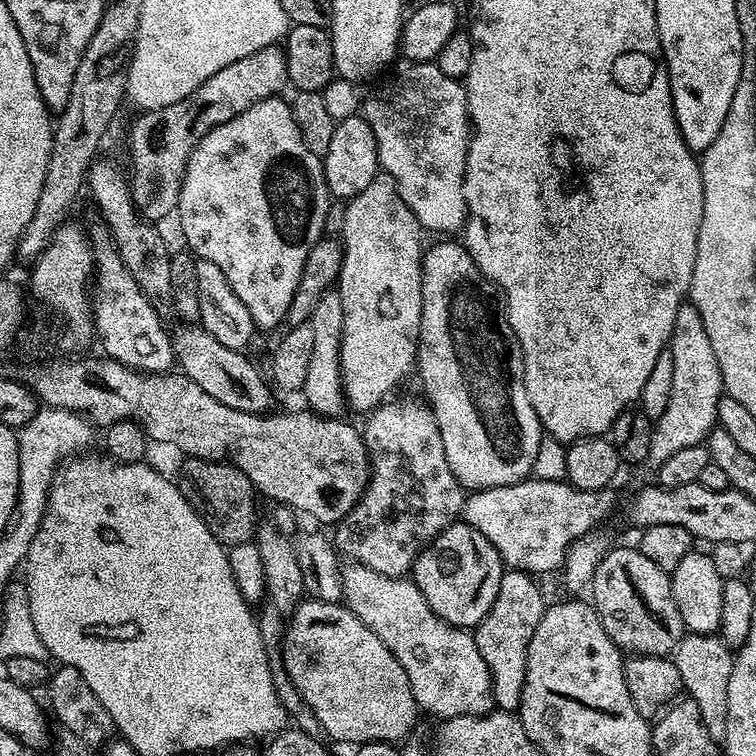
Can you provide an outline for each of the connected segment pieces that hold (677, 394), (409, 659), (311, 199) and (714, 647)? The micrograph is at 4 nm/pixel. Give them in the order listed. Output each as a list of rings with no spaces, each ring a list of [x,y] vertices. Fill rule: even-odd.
[[[691,302],[680,305],[670,351],[674,358],[674,386],[670,386],[666,414],[659,416],[652,426],[647,463],[653,466],[665,464],[678,450],[686,450],[695,444],[703,445],[709,432],[717,427],[716,411],[721,396],[725,395],[724,378],[718,358],[714,358],[714,346],[710,346],[710,334],[706,334],[706,326],[702,326],[702,318]]]
[[[352,562],[349,565],[348,569],[345,567],[340,573],[343,603],[349,612],[353,612],[387,646],[390,654],[398,658],[402,670],[406,670],[408,675],[417,709],[421,713],[440,716],[441,721],[453,720],[459,716],[486,716],[493,711],[492,675],[478,650],[475,635],[438,618],[438,614],[430,610],[426,598],[416,589],[411,579],[383,576],[364,564]]]
[[[279,95],[268,96],[262,101],[256,101],[246,110],[234,118],[230,118],[226,123],[220,124],[217,128],[212,128],[199,141],[197,141],[192,153],[189,154],[188,164],[185,166],[184,177],[180,183],[180,196],[174,200],[174,208],[180,211],[180,228],[184,231],[184,240],[189,249],[199,259],[214,262],[222,274],[226,274],[226,282],[230,282],[230,290],[242,298],[242,306],[250,310],[250,318],[257,329],[272,328],[275,324],[285,323],[290,302],[298,290],[298,282],[302,278],[302,266],[306,266],[306,258],[317,240],[325,235],[324,219],[328,216],[328,200],[330,193],[326,186],[324,177],[324,165],[321,157],[315,156],[306,148],[306,142],[302,142],[302,134],[294,122],[291,103]]]
[[[688,634],[676,646],[674,659],[678,666],[678,674],[682,674],[684,692],[687,699],[698,702],[698,710],[704,719],[710,738],[723,742],[726,738],[726,690],[730,686],[733,653],[727,652],[725,641],[719,635],[698,636]]]

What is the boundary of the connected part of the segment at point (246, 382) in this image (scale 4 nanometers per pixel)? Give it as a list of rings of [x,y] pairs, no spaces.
[[[180,326],[177,332],[171,333],[171,340],[175,352],[175,363],[178,368],[180,366],[179,371],[183,375],[189,376],[194,382],[198,382],[198,386],[202,386],[202,390],[206,394],[210,394],[210,398],[218,398],[218,402],[222,402],[222,406],[230,406],[234,410],[242,410],[243,412],[264,414],[271,409],[268,407],[272,404],[273,389],[270,387],[269,381],[265,377],[264,381],[260,377],[259,370],[244,357],[243,351],[222,346],[222,342],[218,342],[200,326]]]

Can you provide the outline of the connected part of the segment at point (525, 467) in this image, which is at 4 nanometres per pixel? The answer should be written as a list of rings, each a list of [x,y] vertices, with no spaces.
[[[463,243],[436,244],[432,249],[425,251],[422,256],[422,318],[420,319],[420,339],[418,341],[418,376],[424,383],[424,392],[428,395],[427,407],[432,410],[432,417],[436,419],[436,425],[442,438],[442,446],[446,450],[446,462],[450,462],[450,470],[458,478],[458,482],[468,490],[481,488],[497,488],[507,484],[519,484],[531,473],[534,466],[534,458],[538,454],[538,446],[542,439],[542,429],[538,414],[534,414],[534,406],[530,406],[530,398],[526,398],[526,386],[524,385],[524,359],[520,353],[520,343],[508,327],[502,308],[496,305],[498,292],[495,287],[480,273],[480,268],[472,261],[472,255],[468,253]]]

